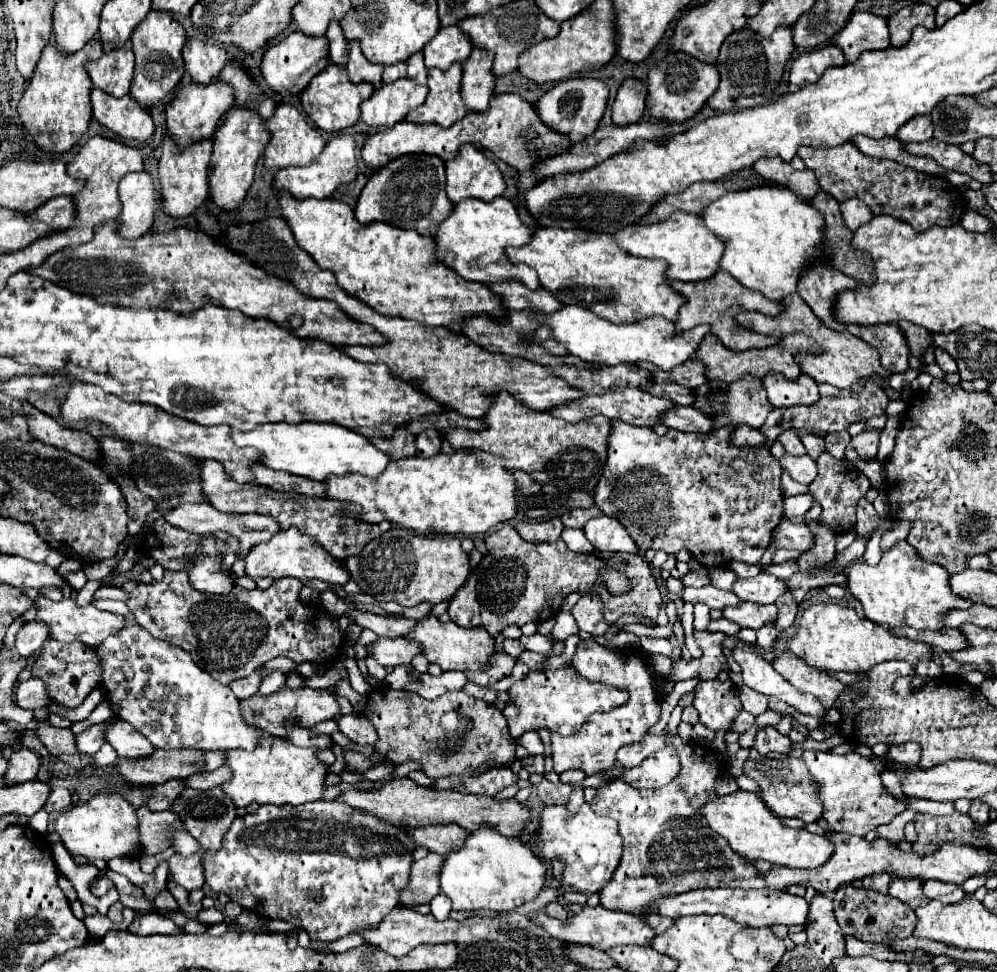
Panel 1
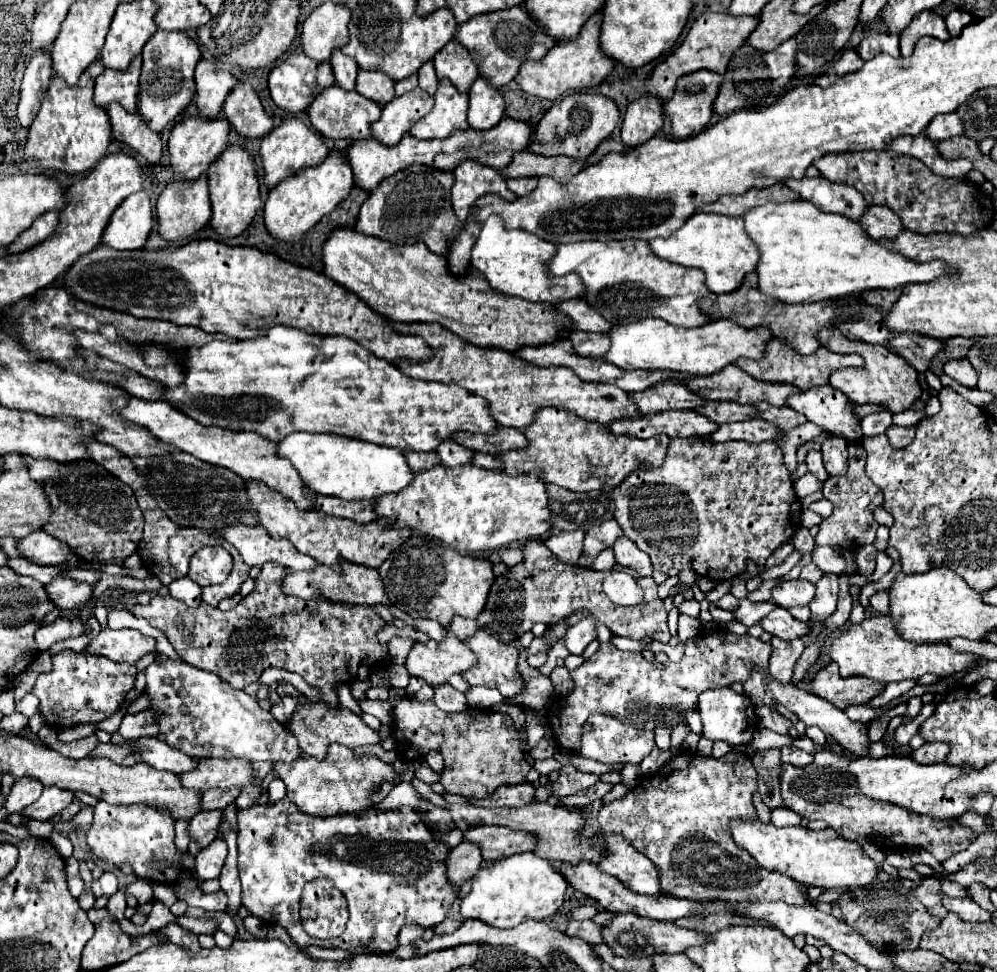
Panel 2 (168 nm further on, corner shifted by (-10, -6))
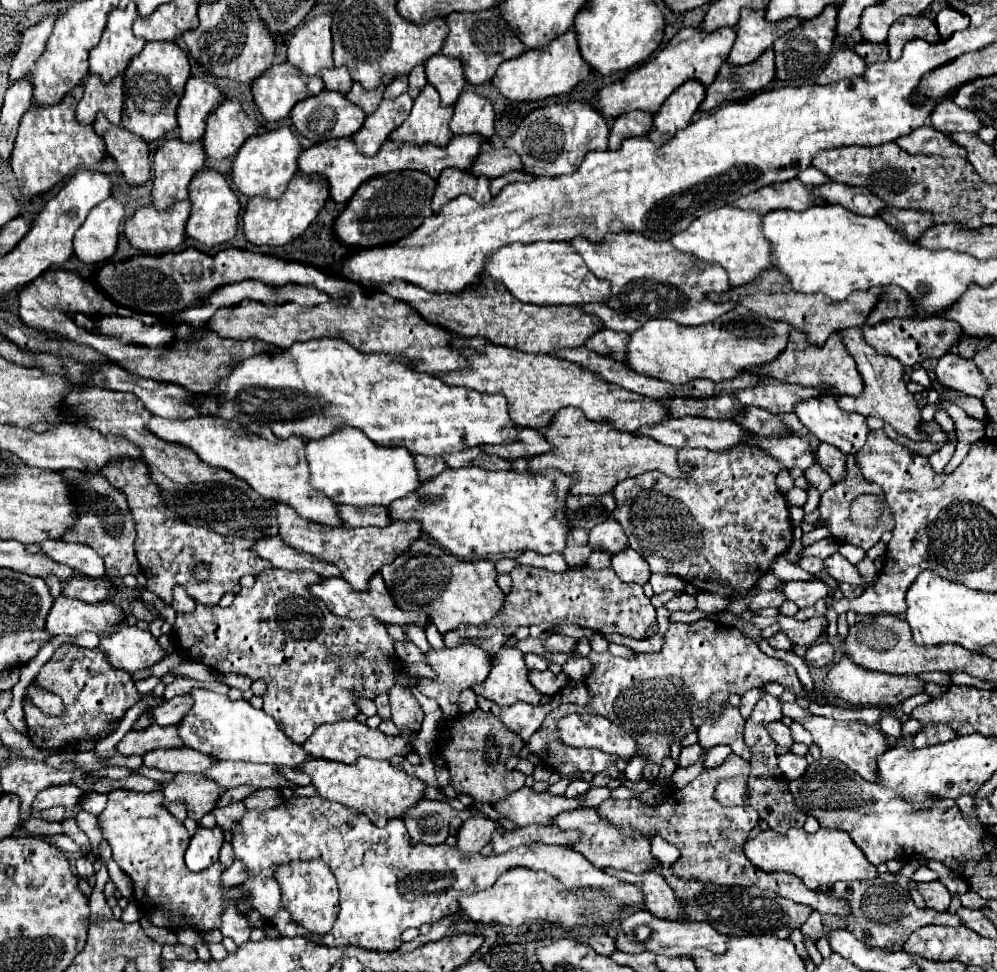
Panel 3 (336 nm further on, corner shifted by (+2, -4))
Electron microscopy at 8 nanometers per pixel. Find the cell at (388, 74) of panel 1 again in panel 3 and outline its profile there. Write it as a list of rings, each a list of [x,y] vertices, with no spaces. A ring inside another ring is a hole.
[[[397,75],[385,89],[385,97],[399,97],[401,93],[407,91],[407,75]]]

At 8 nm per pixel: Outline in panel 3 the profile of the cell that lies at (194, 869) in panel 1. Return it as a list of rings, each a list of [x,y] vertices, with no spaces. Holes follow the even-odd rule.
[[[199,827],[197,833],[191,837],[189,849],[185,853],[185,863],[191,871],[203,871],[213,865],[219,857],[219,849],[223,843],[223,831],[219,827],[205,829]]]

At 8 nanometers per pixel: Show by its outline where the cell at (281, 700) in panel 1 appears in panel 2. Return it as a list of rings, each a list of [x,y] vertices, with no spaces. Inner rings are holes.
[[[301,705],[299,711],[293,717],[293,723],[287,727],[291,729],[291,733],[297,737],[299,747],[303,753],[311,755],[311,757],[325,757],[327,749],[331,743],[341,743],[345,747],[361,747],[361,745],[381,745],[383,739],[377,731],[373,731],[371,727],[367,727],[363,723],[361,717],[357,717],[353,711],[349,709],[327,709],[323,715],[319,715],[319,705]]]

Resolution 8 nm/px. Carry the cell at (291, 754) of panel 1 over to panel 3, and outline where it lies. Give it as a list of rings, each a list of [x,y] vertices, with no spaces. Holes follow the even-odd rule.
[[[307,757],[307,761],[299,769],[311,777],[311,785],[319,797],[351,807],[359,815],[367,815],[371,821],[375,821],[377,827],[385,827],[387,819],[393,815],[403,817],[403,813],[411,805],[423,799],[423,789],[427,787],[423,781],[391,767],[389,761],[371,757],[361,757],[353,765]]]

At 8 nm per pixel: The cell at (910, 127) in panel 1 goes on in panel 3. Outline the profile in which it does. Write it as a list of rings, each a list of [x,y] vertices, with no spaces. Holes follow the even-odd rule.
[[[951,99],[939,103],[933,109],[929,121],[937,131],[947,133],[947,135],[955,133],[955,131],[971,131],[971,133],[975,133],[981,127],[981,123],[973,115],[973,111],[965,111],[965,109],[957,107]]]

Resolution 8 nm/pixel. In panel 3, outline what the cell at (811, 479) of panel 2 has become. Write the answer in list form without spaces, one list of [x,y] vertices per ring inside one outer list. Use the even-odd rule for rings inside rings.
[[[793,487],[789,493],[787,493],[787,503],[789,505],[799,505],[803,507],[807,501],[807,491],[803,491],[801,487]]]

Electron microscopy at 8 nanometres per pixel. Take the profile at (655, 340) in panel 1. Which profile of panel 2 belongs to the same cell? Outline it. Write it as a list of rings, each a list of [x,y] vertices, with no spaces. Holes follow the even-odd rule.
[[[641,319],[629,325],[617,325],[609,331],[611,349],[605,355],[605,361],[617,365],[625,371],[635,369],[665,369],[665,371],[681,371],[689,375],[713,375],[723,367],[735,363],[739,357],[761,359],[765,355],[769,339],[773,339],[771,331],[765,327],[745,329],[729,319],[709,321],[697,329],[683,329],[671,325],[663,319]]]

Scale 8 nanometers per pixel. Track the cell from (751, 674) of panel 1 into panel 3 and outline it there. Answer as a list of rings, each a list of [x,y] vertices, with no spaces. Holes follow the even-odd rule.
[[[783,703],[783,715],[791,717],[793,721],[801,723],[807,731],[811,731],[813,741],[815,741],[815,745],[821,747],[823,757],[845,763],[851,771],[855,771],[857,775],[861,775],[867,781],[877,781],[877,777],[873,775],[873,759],[889,749],[887,737],[883,737],[881,731],[877,731],[861,721],[835,721],[829,717],[819,717],[819,715],[813,715],[809,709],[799,707],[797,703]]]

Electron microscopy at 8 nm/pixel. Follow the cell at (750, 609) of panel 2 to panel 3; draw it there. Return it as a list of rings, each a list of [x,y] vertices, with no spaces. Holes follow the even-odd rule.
[[[759,591],[749,605],[749,611],[757,613],[759,609],[765,609],[765,607],[779,607],[783,601],[785,601],[785,595],[781,595],[781,591]]]

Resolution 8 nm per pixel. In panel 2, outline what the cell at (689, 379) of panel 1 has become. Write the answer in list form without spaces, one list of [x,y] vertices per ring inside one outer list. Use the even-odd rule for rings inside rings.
[[[727,365],[717,375],[693,377],[685,385],[691,391],[697,391],[707,401],[735,401],[741,405],[765,401],[783,407],[787,403],[787,397],[799,393],[799,389],[793,389],[793,385],[757,381],[737,365]]]

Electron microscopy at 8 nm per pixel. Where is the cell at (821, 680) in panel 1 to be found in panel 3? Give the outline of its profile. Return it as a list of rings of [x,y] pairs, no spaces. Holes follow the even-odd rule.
[[[841,657],[839,663],[835,663],[829,673],[825,675],[825,691],[831,691],[837,699],[853,703],[855,707],[885,707],[885,705],[897,705],[899,701],[917,695],[923,691],[925,683],[917,679],[917,675],[877,675],[873,671],[865,671],[863,667],[857,667],[855,663],[849,663],[849,659]]]

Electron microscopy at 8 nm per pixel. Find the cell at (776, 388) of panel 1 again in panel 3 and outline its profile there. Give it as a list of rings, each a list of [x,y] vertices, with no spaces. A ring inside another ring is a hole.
[[[831,395],[805,399],[795,405],[795,413],[819,441],[839,447],[845,455],[855,453],[865,445],[869,433],[865,417],[841,411]]]

